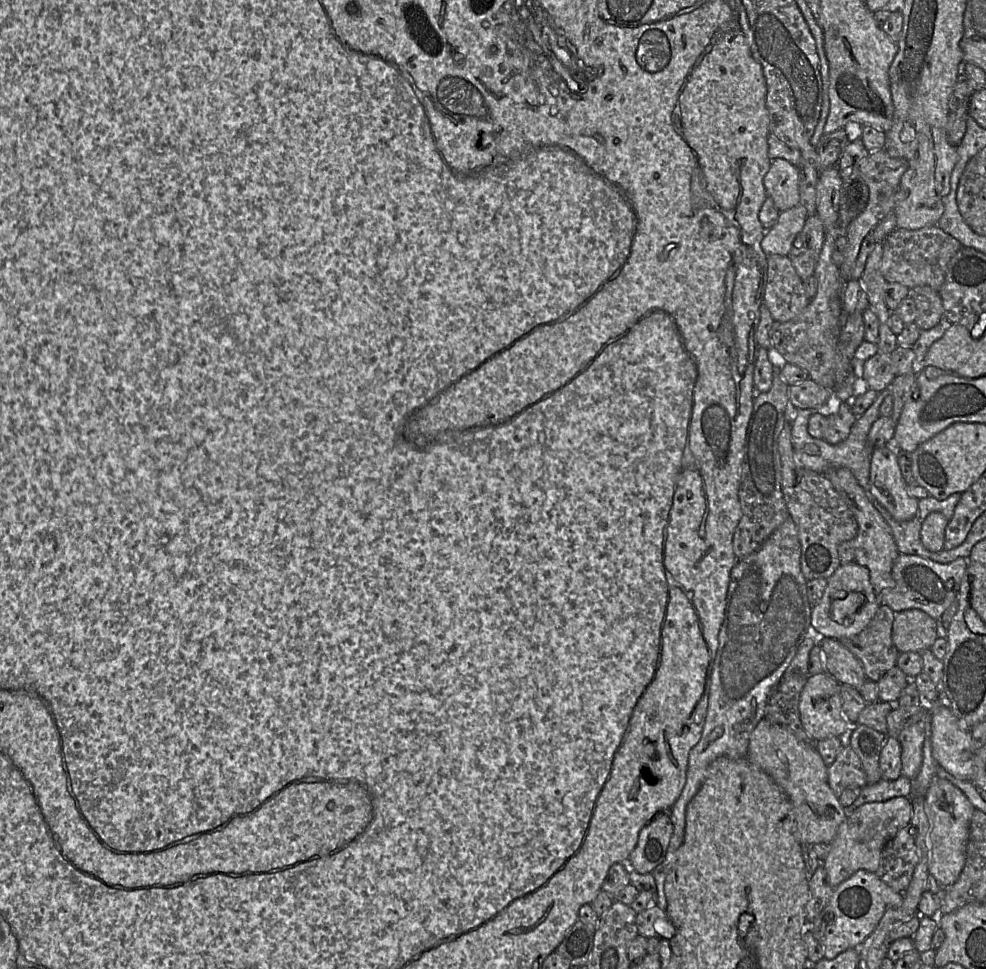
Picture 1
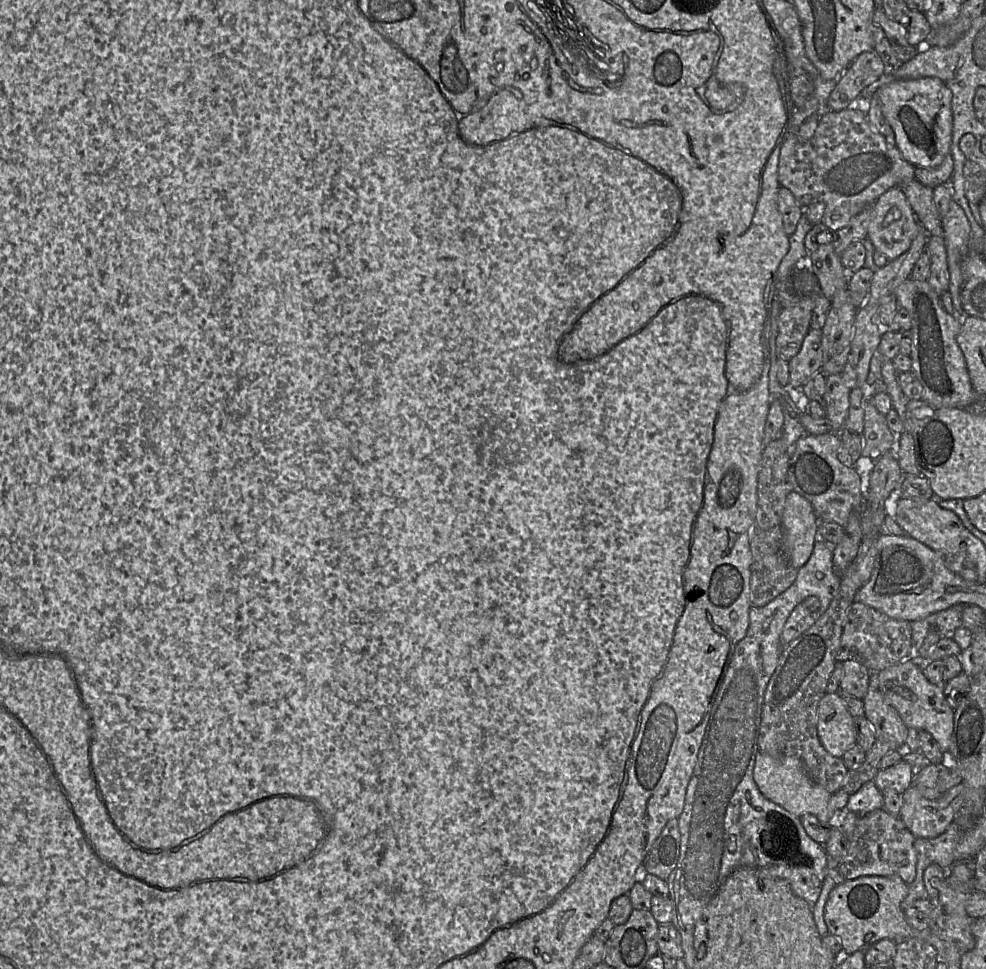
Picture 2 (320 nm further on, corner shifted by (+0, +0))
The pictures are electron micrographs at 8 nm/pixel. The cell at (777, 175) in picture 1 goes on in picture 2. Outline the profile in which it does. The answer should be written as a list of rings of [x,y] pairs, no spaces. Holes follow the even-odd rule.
[[[885,74],[878,81],[876,95],[881,111],[895,136],[895,146],[903,158],[915,167],[936,167],[951,152],[953,114],[952,91],[937,77],[913,80],[897,79]]]

